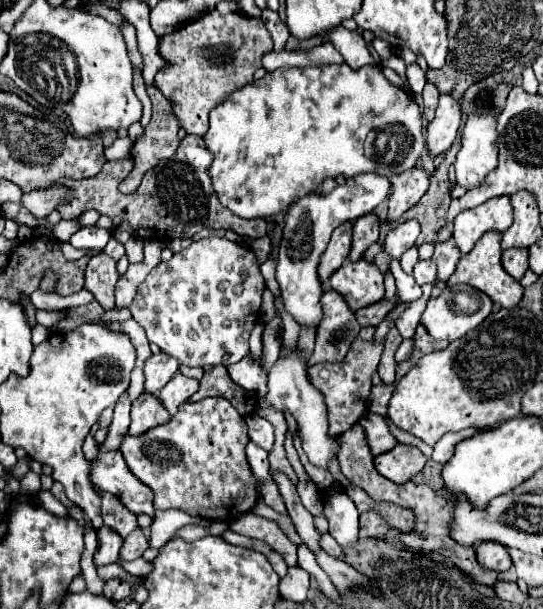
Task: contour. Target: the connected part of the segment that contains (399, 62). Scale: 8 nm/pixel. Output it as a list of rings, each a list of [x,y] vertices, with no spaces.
[[[393,54],[392,56],[393,57],[390,57],[386,60],[382,60],[380,62],[381,67],[383,68],[388,67],[388,68],[395,70],[401,76],[401,78],[405,80],[408,90],[411,91],[409,88],[409,83],[405,76],[406,65],[404,61],[400,57],[397,57],[398,55]]]

